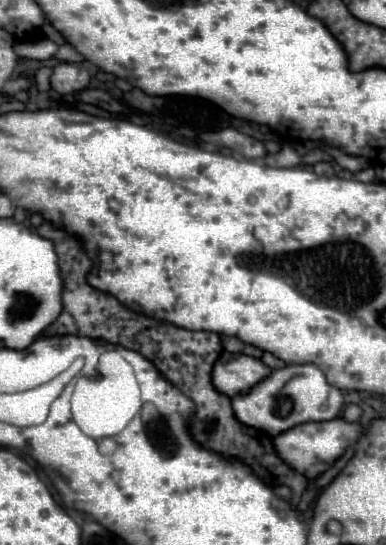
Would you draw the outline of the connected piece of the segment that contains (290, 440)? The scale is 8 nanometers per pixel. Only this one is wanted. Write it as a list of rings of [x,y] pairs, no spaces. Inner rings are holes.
[[[342,418],[330,420],[330,422],[306,422],[302,426],[294,426],[294,430],[288,430],[286,434],[278,434],[274,438],[274,448],[278,452],[278,456],[294,470],[298,470],[300,474],[304,474],[306,478],[316,478],[318,474],[322,474],[328,466],[332,466],[342,454],[344,450],[354,444],[360,436],[360,426],[358,424],[350,424],[344,422]]]

